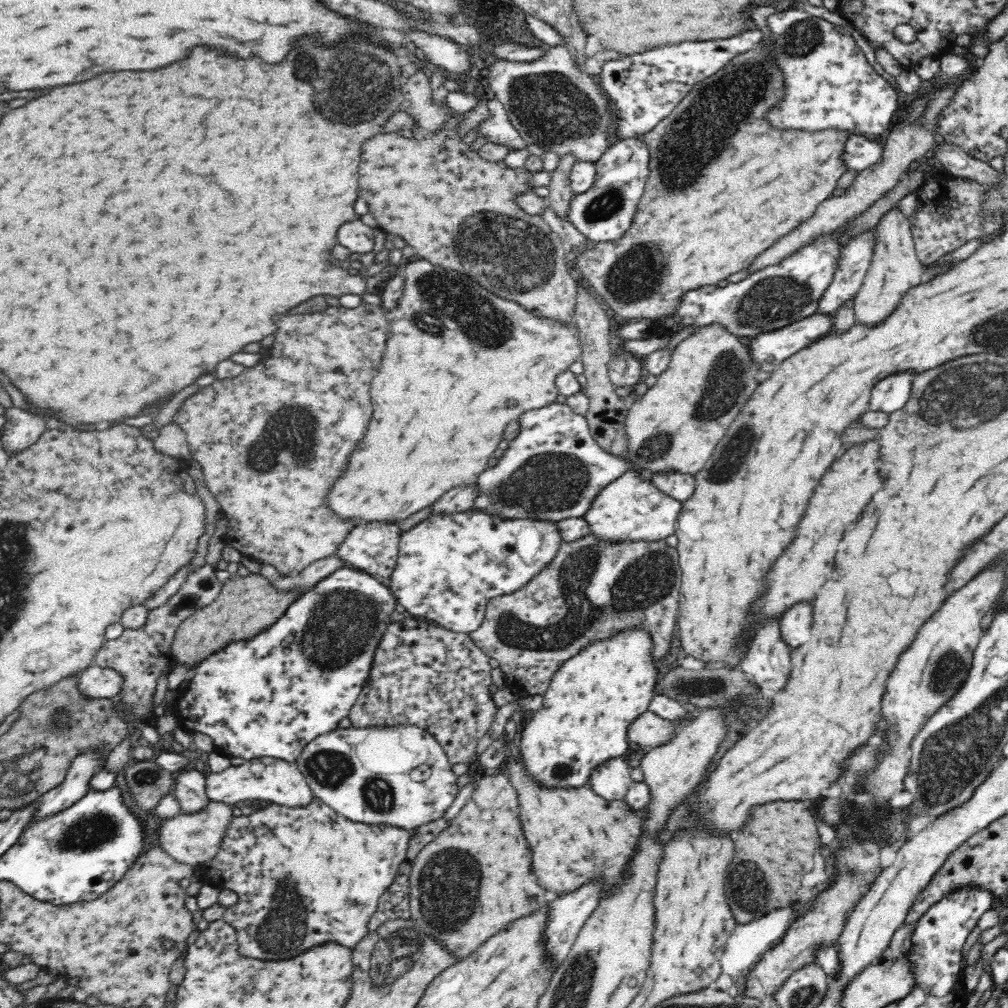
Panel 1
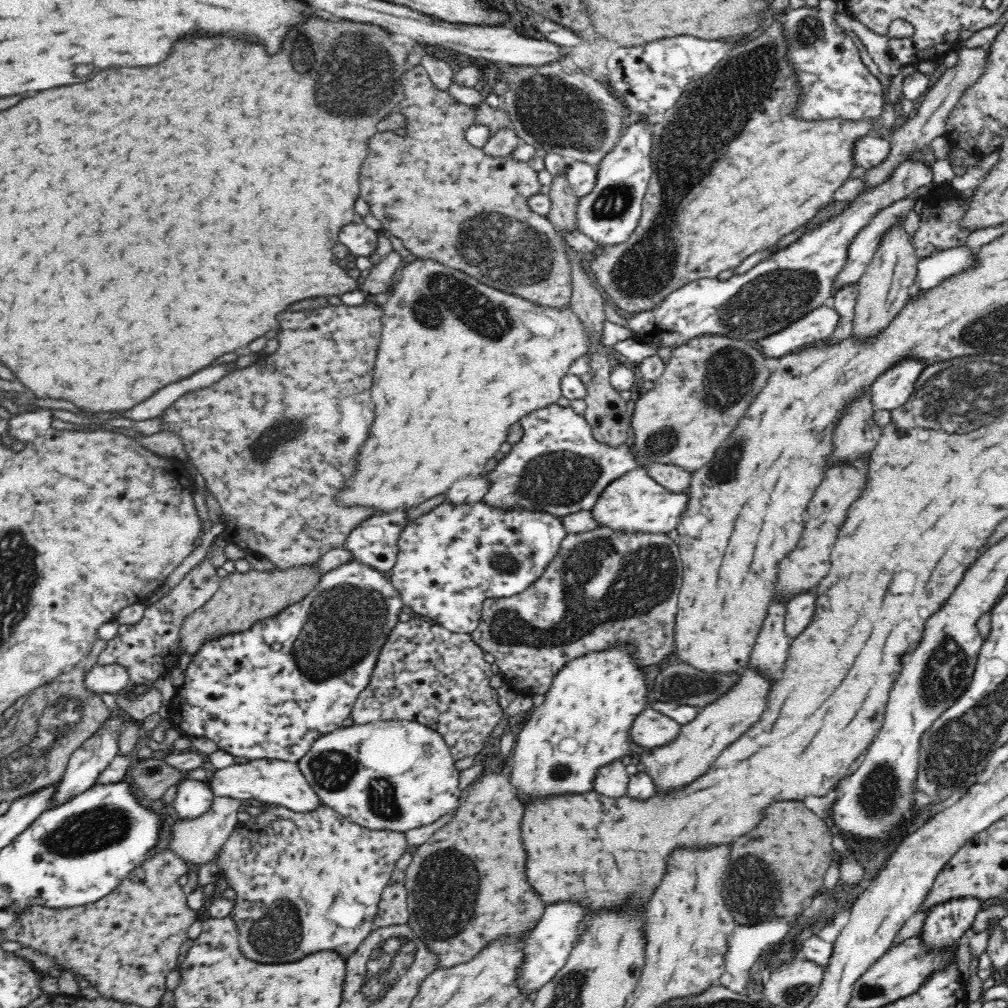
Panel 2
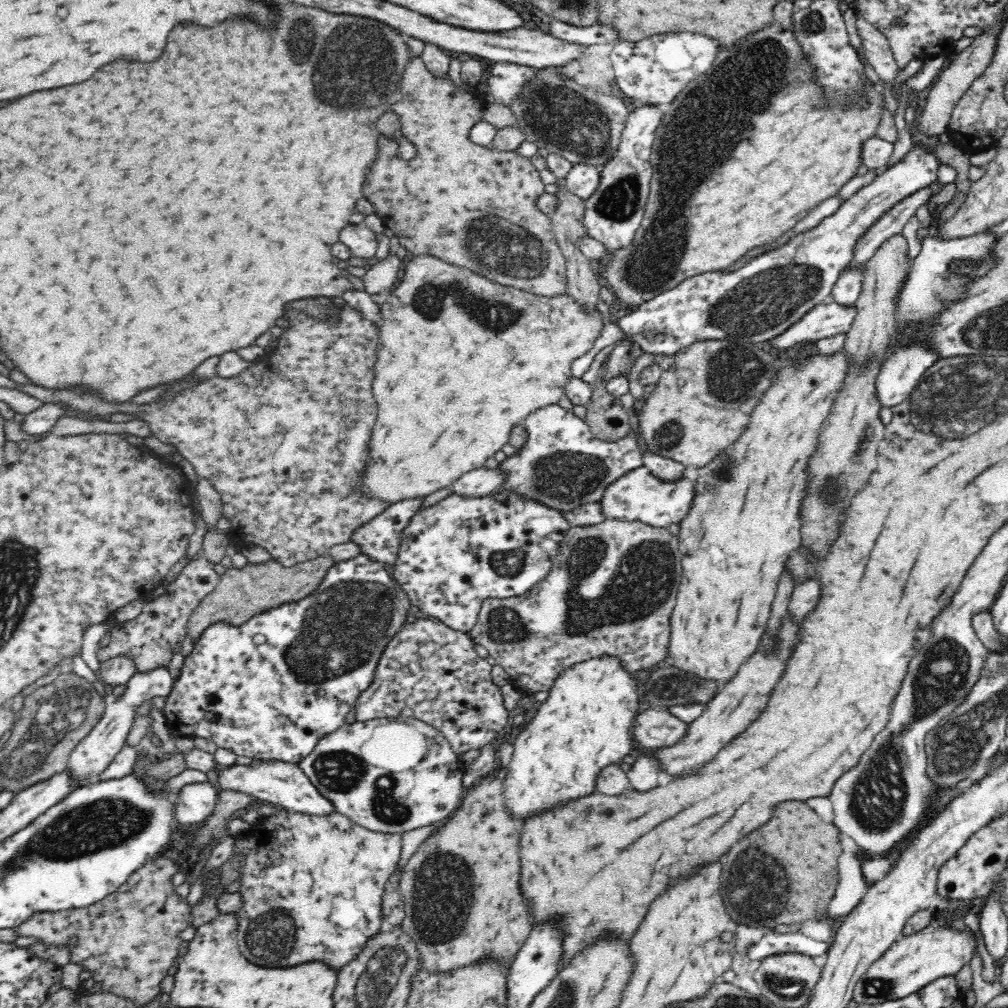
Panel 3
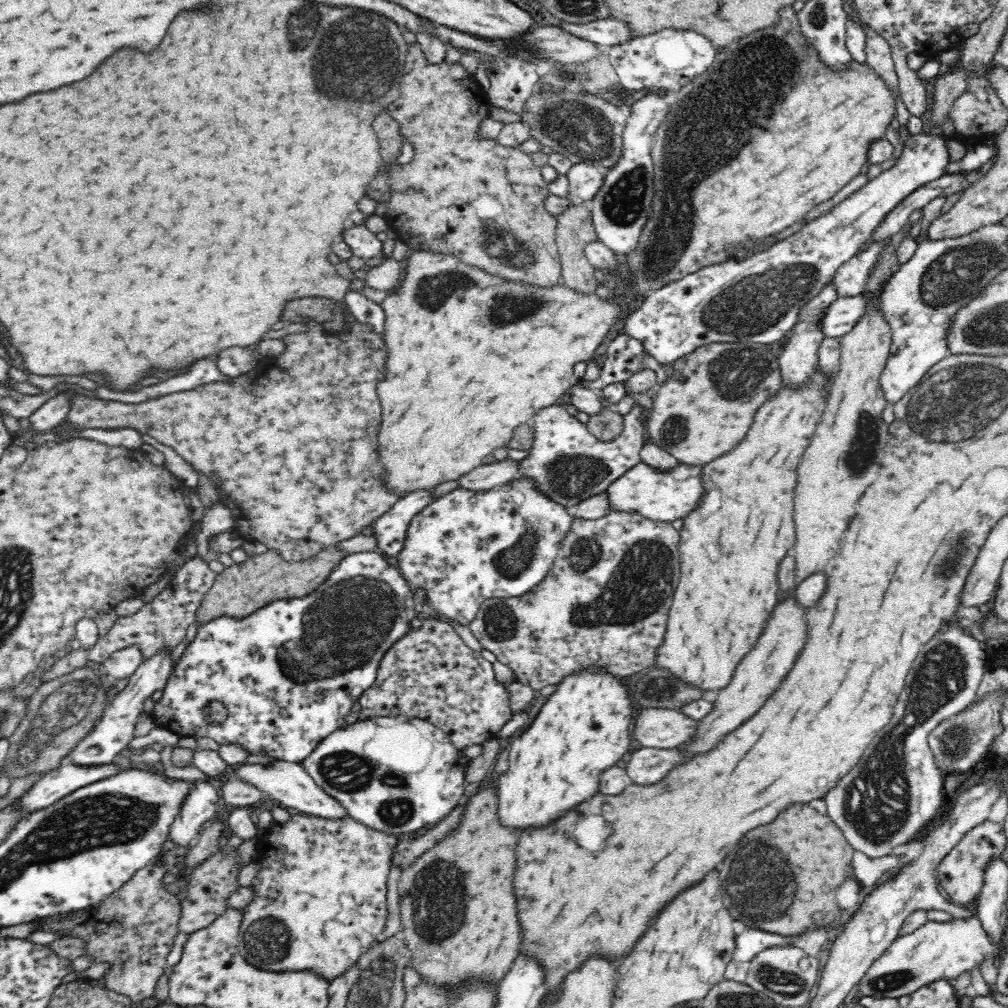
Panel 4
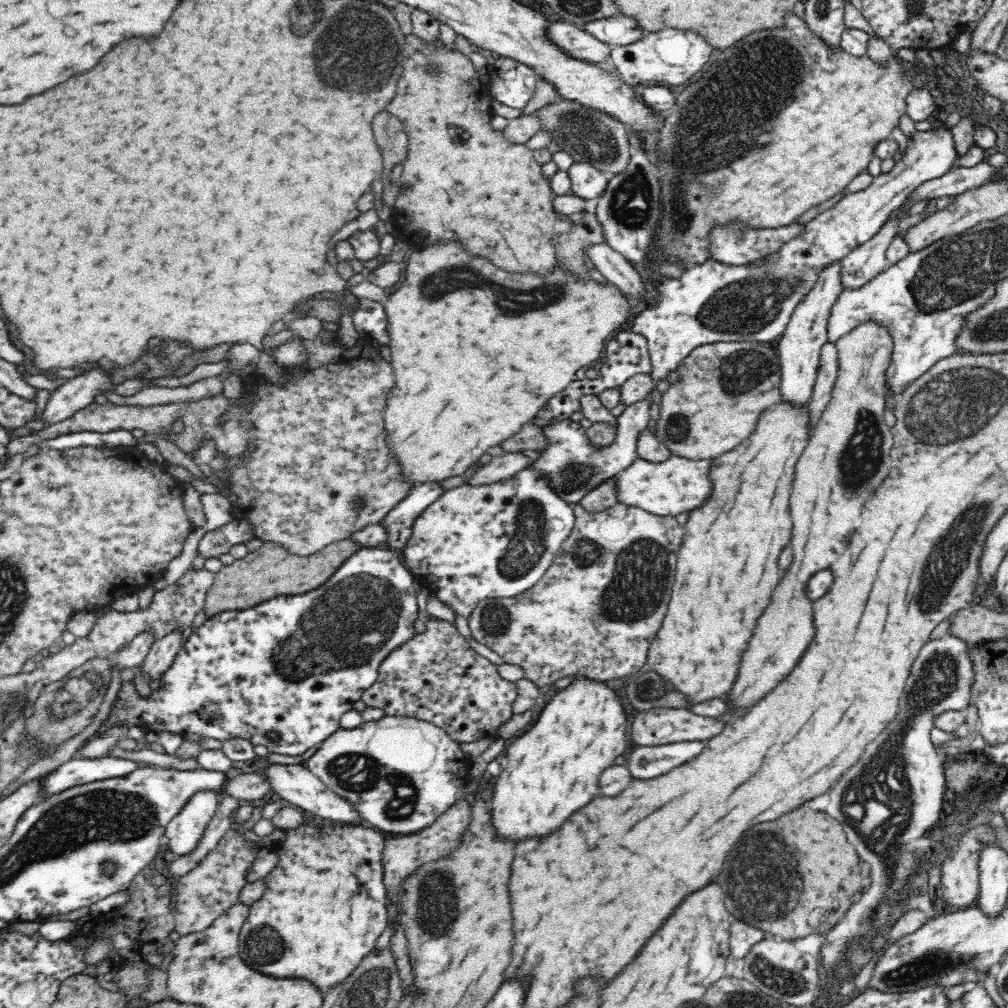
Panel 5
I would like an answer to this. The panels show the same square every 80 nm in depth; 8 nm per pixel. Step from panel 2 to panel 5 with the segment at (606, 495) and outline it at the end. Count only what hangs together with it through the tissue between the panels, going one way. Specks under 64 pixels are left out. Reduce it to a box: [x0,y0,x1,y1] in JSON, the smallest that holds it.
[616,455,712,516]

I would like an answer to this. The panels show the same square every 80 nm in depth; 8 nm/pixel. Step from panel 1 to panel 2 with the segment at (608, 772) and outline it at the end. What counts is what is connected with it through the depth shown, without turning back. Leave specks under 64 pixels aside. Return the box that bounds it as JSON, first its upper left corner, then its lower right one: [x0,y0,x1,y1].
[593,759,630,798]

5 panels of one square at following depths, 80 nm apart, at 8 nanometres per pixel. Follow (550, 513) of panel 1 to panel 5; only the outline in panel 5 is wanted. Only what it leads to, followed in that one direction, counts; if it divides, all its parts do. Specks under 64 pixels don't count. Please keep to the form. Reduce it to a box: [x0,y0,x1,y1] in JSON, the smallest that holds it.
[526,398,650,506]

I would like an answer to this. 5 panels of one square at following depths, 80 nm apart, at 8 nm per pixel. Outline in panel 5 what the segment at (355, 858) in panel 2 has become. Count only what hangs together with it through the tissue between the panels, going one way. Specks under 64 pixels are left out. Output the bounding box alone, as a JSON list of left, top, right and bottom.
[238,817,392,993]

